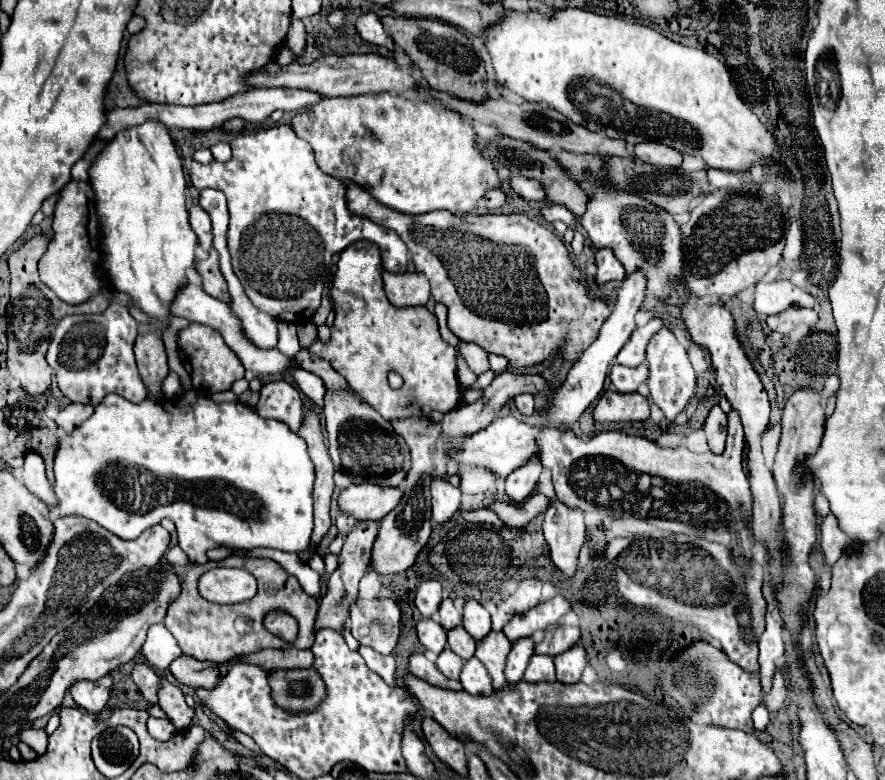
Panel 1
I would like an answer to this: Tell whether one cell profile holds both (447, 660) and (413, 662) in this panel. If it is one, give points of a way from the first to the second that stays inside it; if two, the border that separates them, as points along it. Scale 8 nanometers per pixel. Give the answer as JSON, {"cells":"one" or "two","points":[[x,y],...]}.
{"cells":"two","points":[[434,659],[434,662],[438,666],[438,669],[446,677],[449,677],[450,679],[459,680]]}

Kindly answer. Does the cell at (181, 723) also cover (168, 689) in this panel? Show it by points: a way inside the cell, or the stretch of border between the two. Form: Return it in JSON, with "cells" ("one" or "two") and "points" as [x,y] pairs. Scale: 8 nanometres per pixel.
{"cells":"one","points":[[169,709]]}

